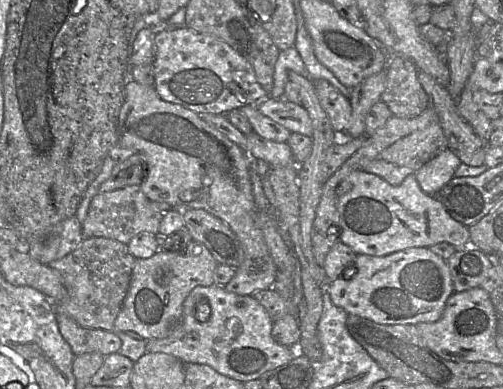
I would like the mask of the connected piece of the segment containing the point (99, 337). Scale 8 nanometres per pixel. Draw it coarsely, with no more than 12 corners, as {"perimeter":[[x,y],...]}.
{"perimeter":[[63,311],[56,319],[75,355],[108,356],[121,348],[115,331],[82,327]]}

